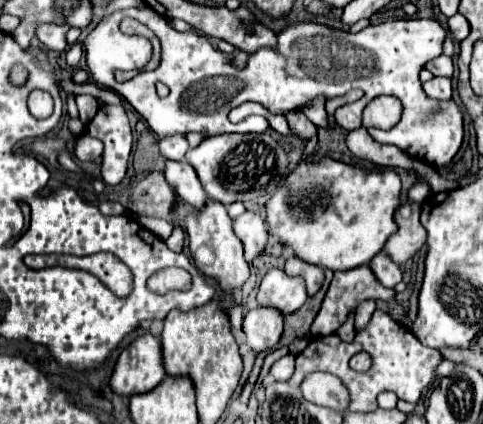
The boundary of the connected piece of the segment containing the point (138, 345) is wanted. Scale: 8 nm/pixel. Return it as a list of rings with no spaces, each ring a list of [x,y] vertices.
[[[148,333],[138,337],[124,353],[120,353],[110,377],[110,389],[118,395],[130,397],[154,389],[164,377],[162,347],[158,339]]]

